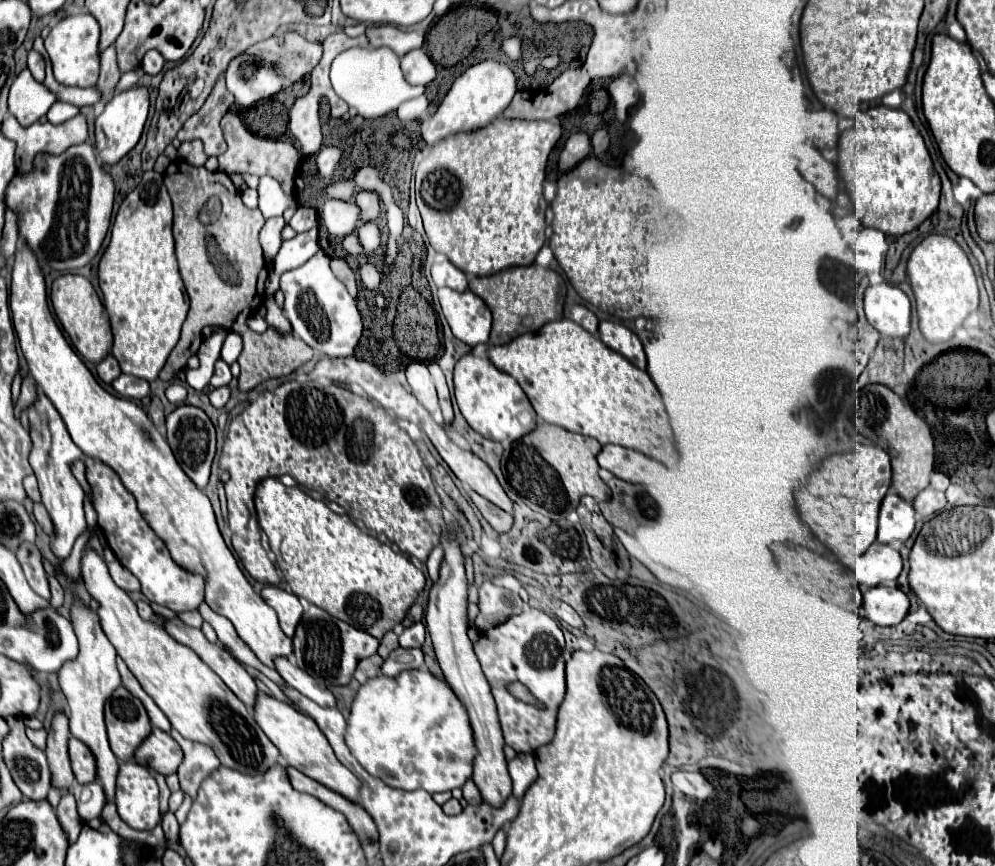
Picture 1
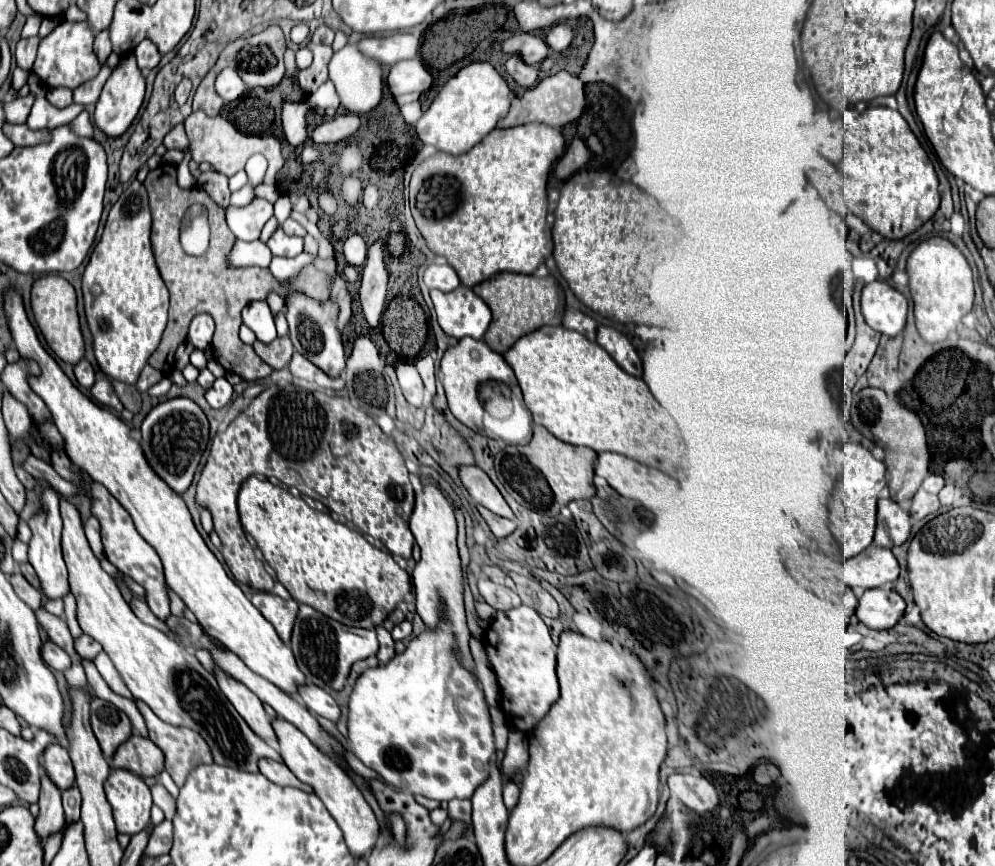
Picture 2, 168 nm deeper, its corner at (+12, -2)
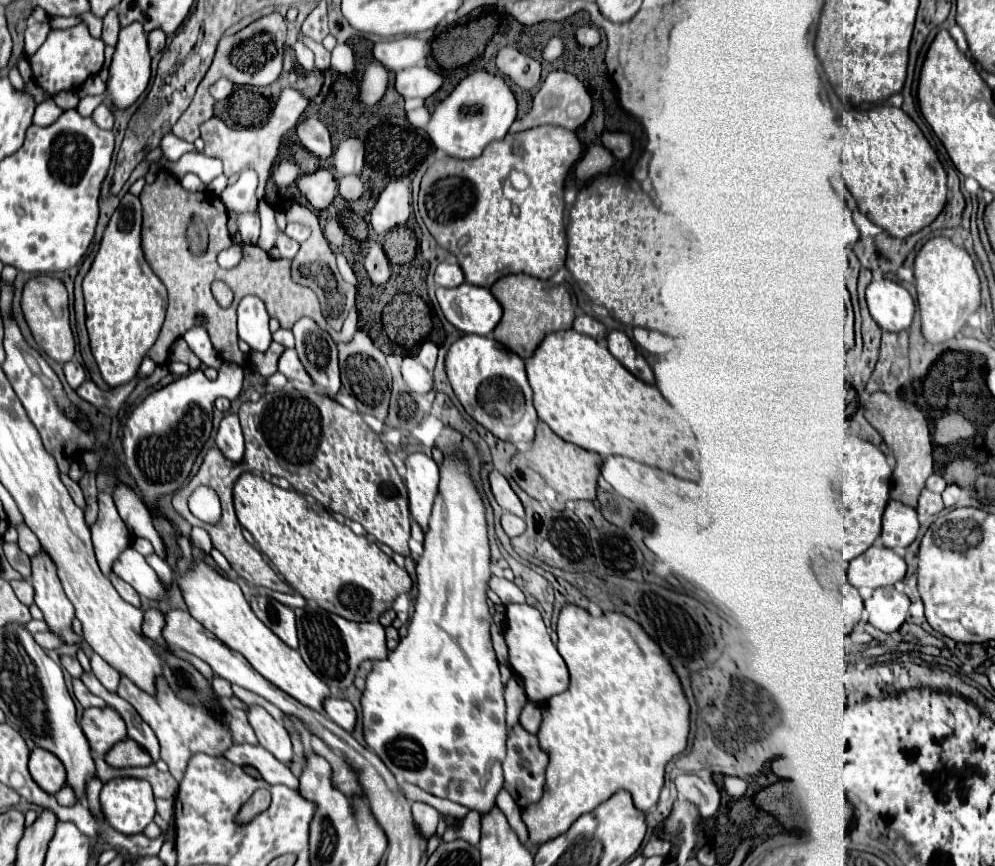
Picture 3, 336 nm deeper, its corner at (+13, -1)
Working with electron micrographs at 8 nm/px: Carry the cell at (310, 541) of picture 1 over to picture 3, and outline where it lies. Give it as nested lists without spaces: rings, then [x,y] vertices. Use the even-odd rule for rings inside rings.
[[[244,472],[234,482],[232,496],[240,524],[254,536],[262,554],[270,558],[270,562],[298,594],[320,604],[324,610],[340,614],[342,618],[354,622],[378,622],[380,614],[392,608],[392,602],[398,594],[410,592],[412,580],[408,572],[400,568],[388,554],[384,554],[376,542],[368,540],[366,536],[354,534],[344,522],[338,522],[332,512],[328,512],[320,504],[310,504],[302,494],[274,486],[272,482],[252,472]]]

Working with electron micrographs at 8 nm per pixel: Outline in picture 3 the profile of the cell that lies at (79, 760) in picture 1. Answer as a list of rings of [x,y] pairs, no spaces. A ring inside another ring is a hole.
[[[34,748],[30,752],[28,770],[32,780],[48,794],[56,794],[66,782],[64,782],[64,766],[58,762],[54,754],[48,754],[48,750]]]

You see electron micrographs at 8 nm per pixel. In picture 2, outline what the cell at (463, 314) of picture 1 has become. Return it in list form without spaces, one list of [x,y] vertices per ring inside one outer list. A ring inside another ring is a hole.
[[[461,285],[451,293],[433,289],[431,301],[437,311],[437,321],[449,337],[481,339],[487,331],[491,311],[487,303],[483,303],[483,299],[477,297],[469,287]]]

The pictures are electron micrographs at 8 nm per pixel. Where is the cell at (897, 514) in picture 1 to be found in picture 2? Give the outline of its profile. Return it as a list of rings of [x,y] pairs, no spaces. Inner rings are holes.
[[[879,499],[877,503],[877,529],[873,543],[877,547],[903,545],[909,537],[911,523],[909,513],[891,499]]]

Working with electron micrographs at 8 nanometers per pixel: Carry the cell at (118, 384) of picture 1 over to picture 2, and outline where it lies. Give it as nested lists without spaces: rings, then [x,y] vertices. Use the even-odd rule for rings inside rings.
[[[99,377],[99,379],[95,381],[95,385],[91,387],[91,395],[93,395],[101,405],[107,405],[107,407],[115,409],[117,413],[121,413],[121,411],[123,411],[123,405],[121,405],[119,397],[115,395],[113,385],[111,385],[105,377]]]

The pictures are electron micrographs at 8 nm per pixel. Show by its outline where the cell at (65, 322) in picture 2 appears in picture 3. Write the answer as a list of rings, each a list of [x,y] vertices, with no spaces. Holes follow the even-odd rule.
[[[34,276],[24,284],[22,290],[22,314],[28,322],[28,328],[36,340],[36,344],[40,348],[44,348],[44,352],[64,364],[70,362],[76,350],[74,344],[74,336],[70,330],[70,314],[68,314],[68,292],[66,286],[58,280],[58,278],[50,278],[50,276]]]

